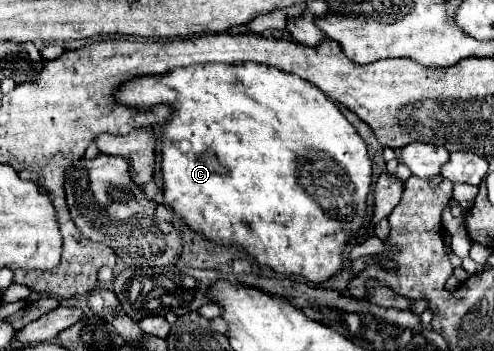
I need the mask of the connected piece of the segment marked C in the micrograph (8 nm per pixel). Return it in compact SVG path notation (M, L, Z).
M239 63L239 65L191 65L191 67L175 67L165 75L143 75L121 83L113 91L113 99L121 105L133 109L151 109L155 105L171 107L171 117L163 125L163 143L175 151L161 151L161 177L163 177L163 197L165 203L181 217L193 231L205 235L207 239L221 245L237 245L251 253L261 265L271 267L281 275L303 275L311 283L323 283L331 275L335 275L345 263L341 261L345 237L357 237L359 231L367 229L367 195L371 191L371 159L367 155L365 141L357 135L355 127L343 117L339 107L323 93L319 87L299 79L295 75L287 75L277 67L267 67L259 63Z

